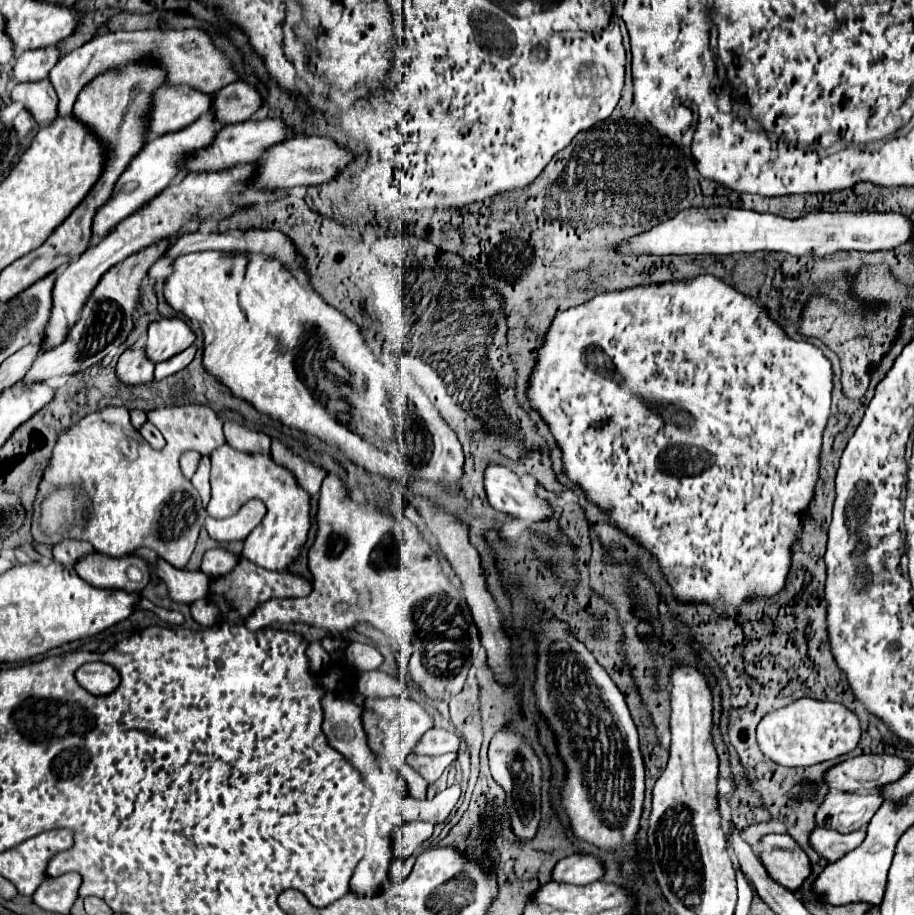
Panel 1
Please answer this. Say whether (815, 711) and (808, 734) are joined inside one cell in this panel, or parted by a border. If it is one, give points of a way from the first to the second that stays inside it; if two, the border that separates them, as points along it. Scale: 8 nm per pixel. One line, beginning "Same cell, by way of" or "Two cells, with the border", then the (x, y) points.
Same cell, by way of (812, 723)

